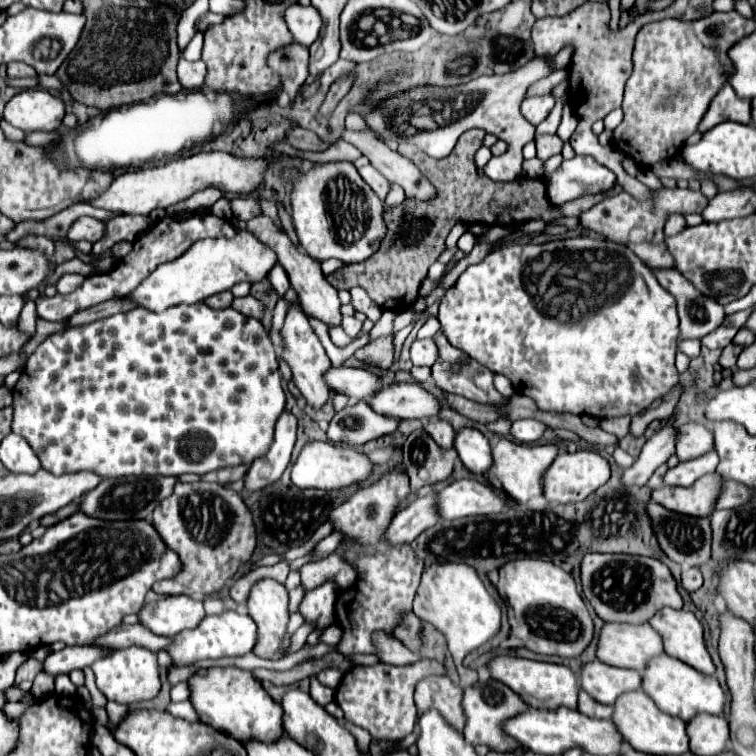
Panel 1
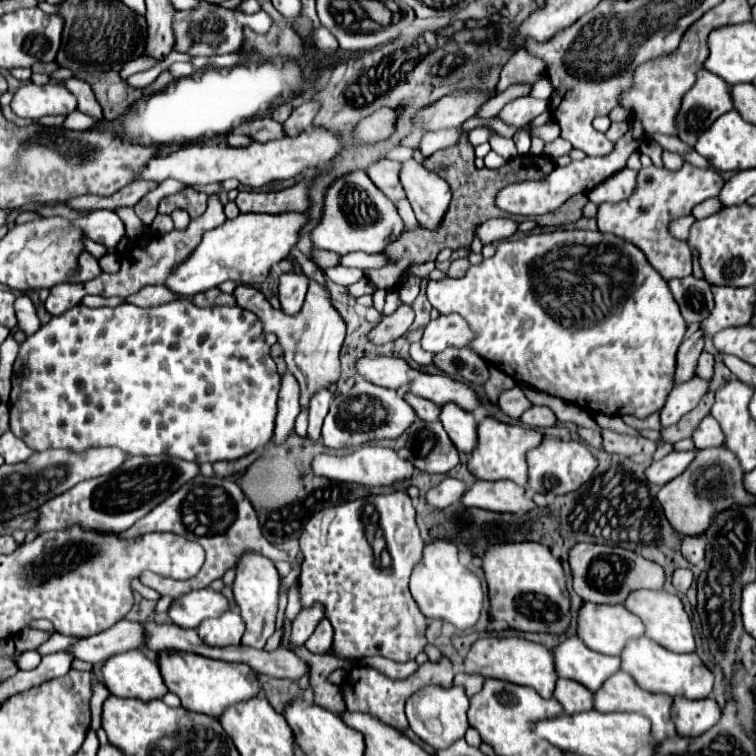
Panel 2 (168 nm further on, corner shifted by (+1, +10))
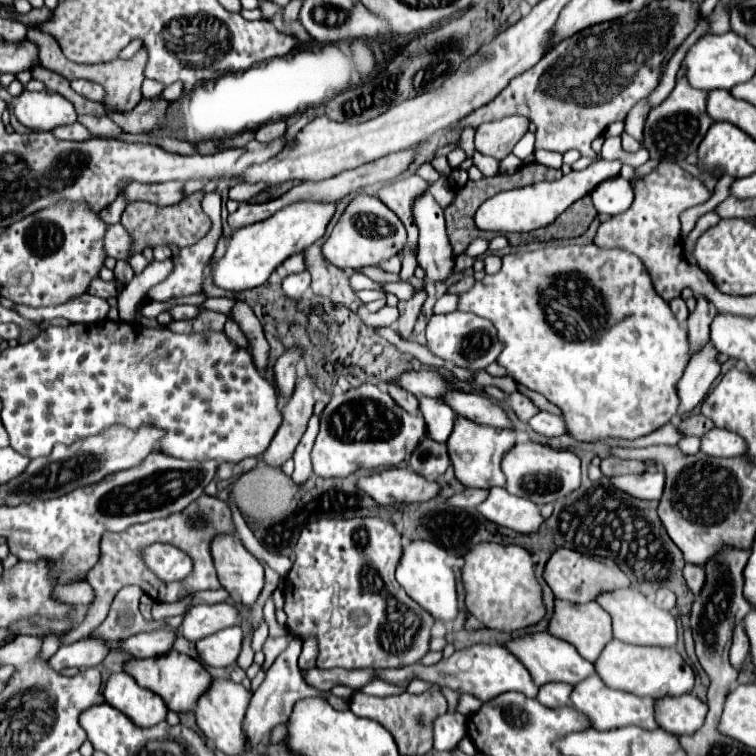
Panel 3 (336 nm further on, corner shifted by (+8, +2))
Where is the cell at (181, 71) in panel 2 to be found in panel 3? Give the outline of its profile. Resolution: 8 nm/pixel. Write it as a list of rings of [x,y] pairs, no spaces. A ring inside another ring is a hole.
[[[144,80],[144,84],[142,84],[142,94],[144,94],[144,98],[154,98],[154,96],[162,94],[164,88],[166,88],[166,86],[162,86],[162,82]]]

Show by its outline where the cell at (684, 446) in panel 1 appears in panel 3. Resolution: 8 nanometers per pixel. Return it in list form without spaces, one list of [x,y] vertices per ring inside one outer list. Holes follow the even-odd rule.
[[[712,428],[700,438],[700,450],[708,456],[742,456],[746,452],[746,442],[730,430]]]

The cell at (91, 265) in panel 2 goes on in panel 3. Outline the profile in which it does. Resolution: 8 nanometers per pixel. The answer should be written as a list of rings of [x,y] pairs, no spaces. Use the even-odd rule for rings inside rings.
[[[94,278],[94,282],[90,282],[88,286],[88,294],[94,294],[94,296],[100,296],[100,298],[110,298],[110,296],[116,296],[118,292],[122,290],[122,284],[118,280],[112,280],[112,282],[104,282],[100,278]]]

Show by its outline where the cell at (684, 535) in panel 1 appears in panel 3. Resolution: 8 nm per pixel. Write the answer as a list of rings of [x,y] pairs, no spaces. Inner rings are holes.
[[[686,564],[684,570],[682,570],[682,574],[684,574],[684,578],[686,578],[688,588],[690,588],[694,594],[698,594],[698,592],[702,590],[702,584],[704,584],[704,570],[702,570],[700,566],[696,566],[696,564]]]

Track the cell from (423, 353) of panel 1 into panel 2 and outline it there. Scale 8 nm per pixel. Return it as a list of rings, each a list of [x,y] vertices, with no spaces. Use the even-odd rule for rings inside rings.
[[[441,314],[437,320],[431,320],[423,332],[423,338],[421,338],[421,346],[429,352],[443,352],[445,348],[469,348],[471,342],[473,342],[473,330],[469,328],[469,324],[459,316],[459,314]]]

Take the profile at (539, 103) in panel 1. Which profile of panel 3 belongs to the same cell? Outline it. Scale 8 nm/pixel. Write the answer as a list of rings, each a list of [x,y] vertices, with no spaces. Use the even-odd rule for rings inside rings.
[[[506,116],[494,122],[486,122],[476,130],[476,148],[482,154],[494,156],[498,160],[506,158],[514,144],[528,130],[528,118],[524,116]]]

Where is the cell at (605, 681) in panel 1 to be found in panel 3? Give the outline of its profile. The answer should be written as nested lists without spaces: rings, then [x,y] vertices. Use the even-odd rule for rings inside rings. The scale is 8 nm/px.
[[[538,632],[538,634],[530,634],[530,636],[524,636],[520,640],[512,640],[506,644],[506,648],[522,662],[526,664],[526,668],[530,670],[532,674],[532,680],[536,686],[542,686],[542,684],[548,684],[548,682],[566,682],[570,686],[576,686],[578,682],[586,680],[588,676],[596,674],[594,670],[594,664],[586,662],[572,644],[560,640],[560,638],[554,638],[552,634],[548,632]]]

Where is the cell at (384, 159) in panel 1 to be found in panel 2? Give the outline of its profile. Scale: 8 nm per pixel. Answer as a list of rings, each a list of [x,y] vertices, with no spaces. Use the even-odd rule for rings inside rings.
[[[415,160],[403,162],[401,184],[407,192],[407,200],[411,202],[419,224],[427,230],[437,230],[451,202],[449,184],[439,174],[427,170]]]

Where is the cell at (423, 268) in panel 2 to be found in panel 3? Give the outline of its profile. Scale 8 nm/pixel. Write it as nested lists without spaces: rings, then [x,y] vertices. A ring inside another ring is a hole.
[[[408,176],[408,178],[400,178],[400,180],[394,180],[394,182],[388,182],[384,184],[376,196],[402,220],[402,224],[406,226],[406,232],[408,232],[408,242],[406,242],[406,248],[410,250],[416,250],[418,246],[418,228],[414,224],[414,218],[412,218],[412,200],[416,196],[420,196],[422,192],[428,190],[428,184],[420,178],[420,176]]]

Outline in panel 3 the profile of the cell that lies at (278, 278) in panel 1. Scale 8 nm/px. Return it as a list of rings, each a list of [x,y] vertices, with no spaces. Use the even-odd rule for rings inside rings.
[[[294,254],[294,256],[290,256],[290,258],[284,262],[284,268],[286,268],[288,274],[302,272],[302,270],[304,270],[304,256],[302,256],[302,254]]]

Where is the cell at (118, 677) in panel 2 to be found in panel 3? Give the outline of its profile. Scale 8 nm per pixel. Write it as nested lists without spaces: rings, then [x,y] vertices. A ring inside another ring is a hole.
[[[116,672],[110,674],[104,686],[104,698],[110,706],[124,712],[136,726],[148,728],[166,718],[164,700],[148,688],[142,688],[130,674]]]

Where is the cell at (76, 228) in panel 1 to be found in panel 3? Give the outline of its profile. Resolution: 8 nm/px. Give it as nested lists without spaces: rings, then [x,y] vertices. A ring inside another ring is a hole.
[[[112,224],[106,228],[104,234],[104,250],[108,256],[116,260],[128,260],[128,250],[130,250],[130,236],[120,224]]]

